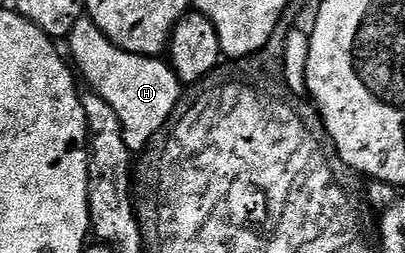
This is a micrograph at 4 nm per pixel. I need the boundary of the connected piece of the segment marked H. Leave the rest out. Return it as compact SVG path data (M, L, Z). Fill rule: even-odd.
M82 18L77 21L77 25L73 25L69 36L69 44L71 43L70 58L75 58L74 66L79 66L78 74L87 78L87 85L95 90L98 95L105 97L105 101L109 105L113 105L113 113L117 113L117 117L123 126L123 136L125 137L125 145L132 153L143 152L150 143L150 139L157 133L159 129L169 121L171 114L174 113L175 107L178 106L181 98L181 84L174 71L162 58L148 57L145 55L134 55L125 49L121 49L117 45L113 45L113 41L109 41L105 37L105 33L101 33L97 29L94 21L88 18Z

